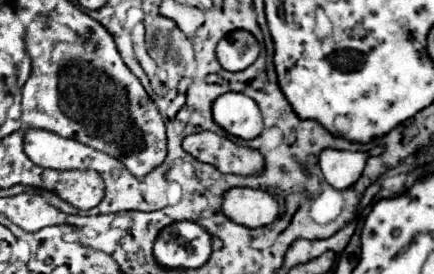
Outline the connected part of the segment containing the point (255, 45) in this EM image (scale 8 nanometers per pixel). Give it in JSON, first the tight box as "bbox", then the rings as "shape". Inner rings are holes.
{"bbox":[217,30,259,72],"shape":[[[236,30],[217,44],[217,60],[229,72],[239,72],[251,66],[259,56],[259,42],[246,30]]]}

